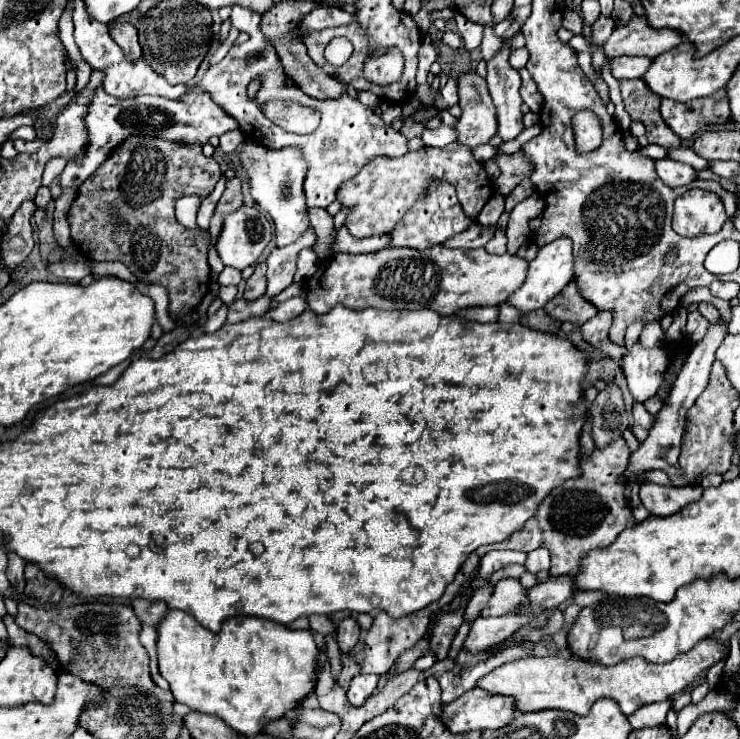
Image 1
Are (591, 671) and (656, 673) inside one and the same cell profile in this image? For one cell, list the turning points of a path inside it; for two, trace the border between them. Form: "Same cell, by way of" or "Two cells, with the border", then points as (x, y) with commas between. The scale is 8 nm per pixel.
Same cell, by way of (626, 671)

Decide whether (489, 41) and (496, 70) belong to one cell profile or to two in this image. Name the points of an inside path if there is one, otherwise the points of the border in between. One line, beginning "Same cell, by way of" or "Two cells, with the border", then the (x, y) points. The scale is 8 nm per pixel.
Two cells, with the border (487, 62), (489, 62), (494, 56), (497, 56), (497, 53), (501, 51), (503, 43), (505, 41)

